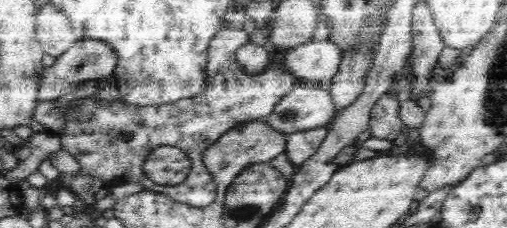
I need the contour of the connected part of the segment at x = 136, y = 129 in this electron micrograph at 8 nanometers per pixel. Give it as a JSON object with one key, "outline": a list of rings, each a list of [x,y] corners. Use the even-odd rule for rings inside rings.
{"outline":[[[223,26],[211,37],[208,41],[208,63],[204,67],[204,89],[195,96],[147,107],[128,104],[125,100],[99,102],[83,98],[83,104],[73,108],[66,116],[66,124],[60,134],[62,149],[75,157],[79,174],[99,179],[108,186],[137,182],[144,189],[192,207],[204,207],[215,202],[216,182],[203,164],[203,152],[232,127],[269,116],[281,98],[287,96],[299,82],[291,80],[283,68],[271,68],[256,75],[247,73],[236,59],[236,49],[249,39],[249,34],[242,27],[233,26]],[[123,132],[129,132],[127,140],[123,140]],[[161,145],[177,146],[191,159],[190,173],[179,184],[154,183],[144,172],[146,156]]]}

